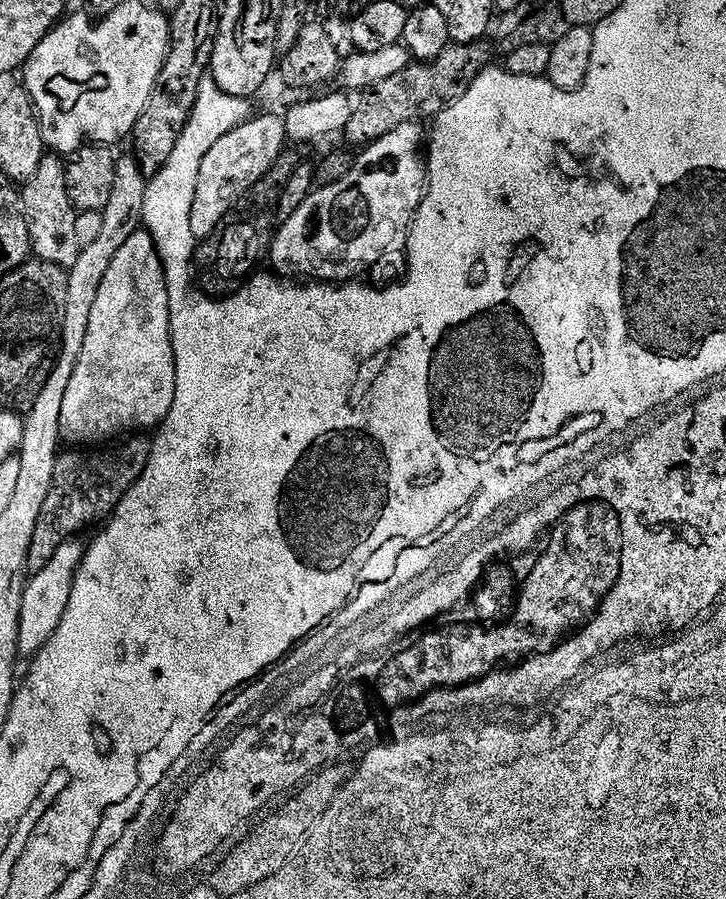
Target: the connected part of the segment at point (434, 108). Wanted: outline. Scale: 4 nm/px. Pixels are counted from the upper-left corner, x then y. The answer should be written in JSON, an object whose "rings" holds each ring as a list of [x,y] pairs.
{"rings":[[[450,43],[448,48],[438,55],[436,60],[428,63],[409,63],[406,70],[398,70],[398,74],[392,75],[391,78],[385,78],[385,80],[378,82],[374,87],[367,89],[361,95],[364,97],[358,100],[358,103],[355,105],[353,116],[342,133],[343,139],[348,139],[352,144],[367,146],[374,143],[378,138],[390,134],[390,130],[398,130],[398,126],[425,122],[424,120],[428,119],[428,121],[431,121],[439,116],[449,104],[453,104],[455,100],[462,98],[462,94],[466,94],[466,90],[470,90],[470,86],[474,82],[474,78],[478,78],[481,68],[489,63],[488,56],[482,49],[483,47],[480,44]]]}

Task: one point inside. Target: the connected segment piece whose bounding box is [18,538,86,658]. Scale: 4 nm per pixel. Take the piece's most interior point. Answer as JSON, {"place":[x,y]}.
{"place":[44,601]}

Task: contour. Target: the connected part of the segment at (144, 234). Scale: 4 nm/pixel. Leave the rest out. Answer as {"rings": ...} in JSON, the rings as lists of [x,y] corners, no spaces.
{"rings":[[[141,230],[128,239],[118,254],[114,254],[114,262],[110,262],[110,270],[106,270],[106,278],[102,278],[102,287],[98,289],[98,299],[94,301],[94,311],[90,313],[90,330],[86,330],[86,346],[82,346],[82,354],[74,366],[74,378],[70,378],[70,387],[66,389],[66,399],[62,401],[62,418],[60,419],[60,434],[72,446],[96,446],[101,442],[108,442],[111,436],[119,432],[132,434],[135,428],[152,428],[163,424],[170,406],[174,402],[176,389],[176,363],[172,349],[172,327],[170,326],[170,310],[168,309],[168,291],[164,267],[160,255],[156,253],[156,244],[147,230]]]}

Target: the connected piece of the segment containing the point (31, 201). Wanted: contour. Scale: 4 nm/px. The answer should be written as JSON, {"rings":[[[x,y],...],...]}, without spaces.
{"rings":[[[45,155],[38,170],[23,185],[22,203],[35,259],[45,260],[67,270],[74,266],[74,262],[78,262],[78,254],[82,249],[74,234],[74,222],[78,213],[76,207],[70,202],[66,190],[65,167],[65,161],[59,155]]]}

